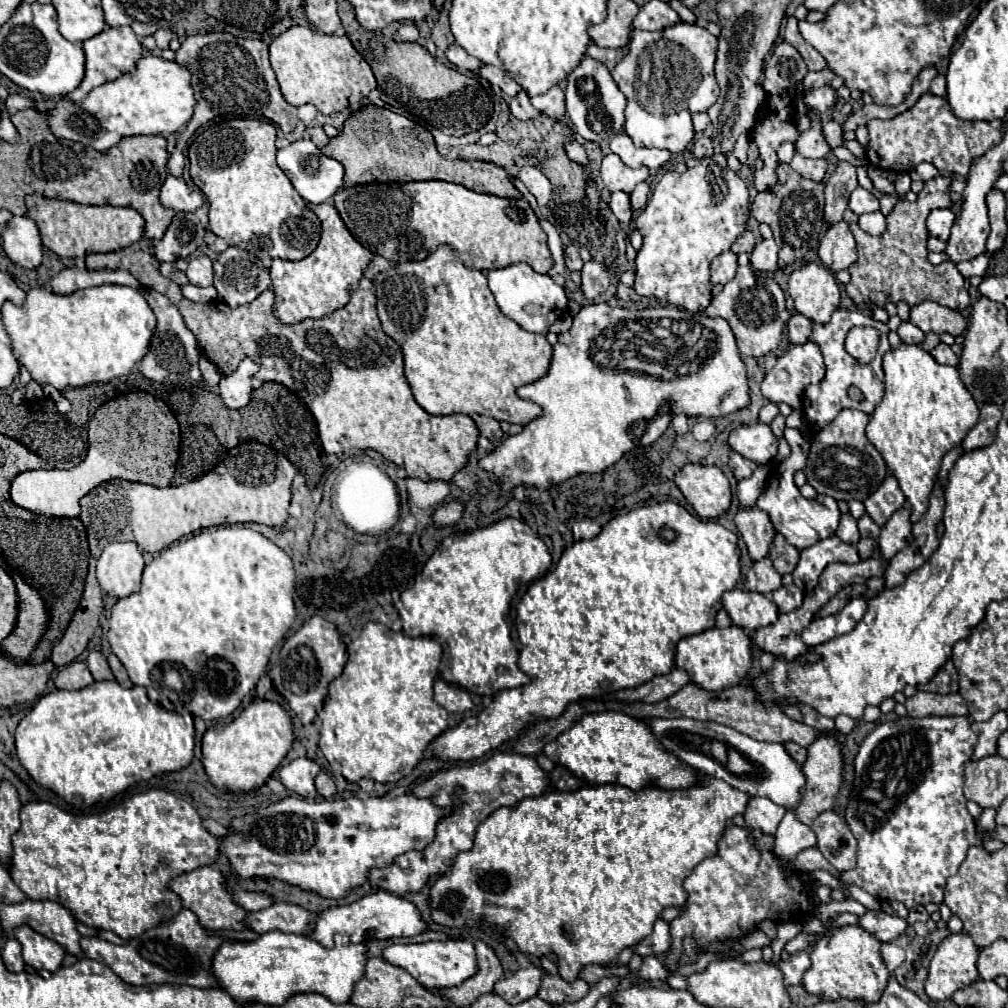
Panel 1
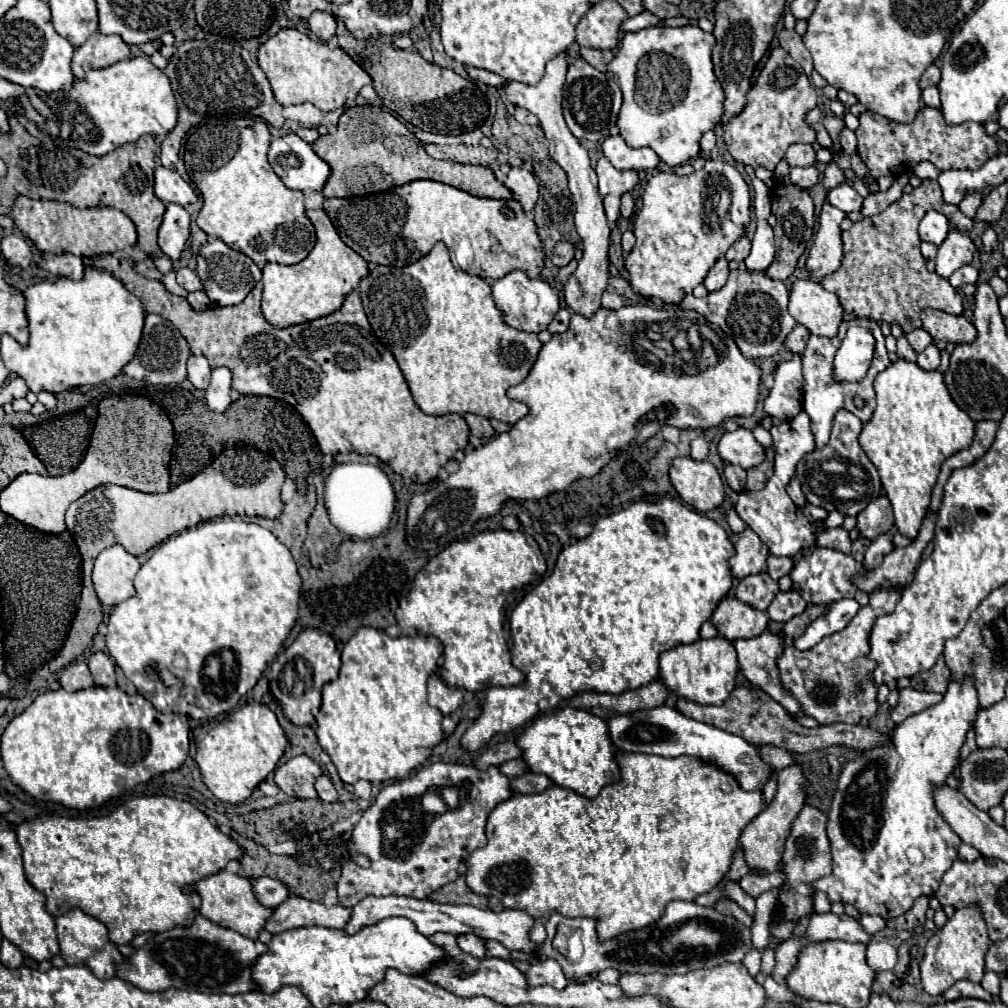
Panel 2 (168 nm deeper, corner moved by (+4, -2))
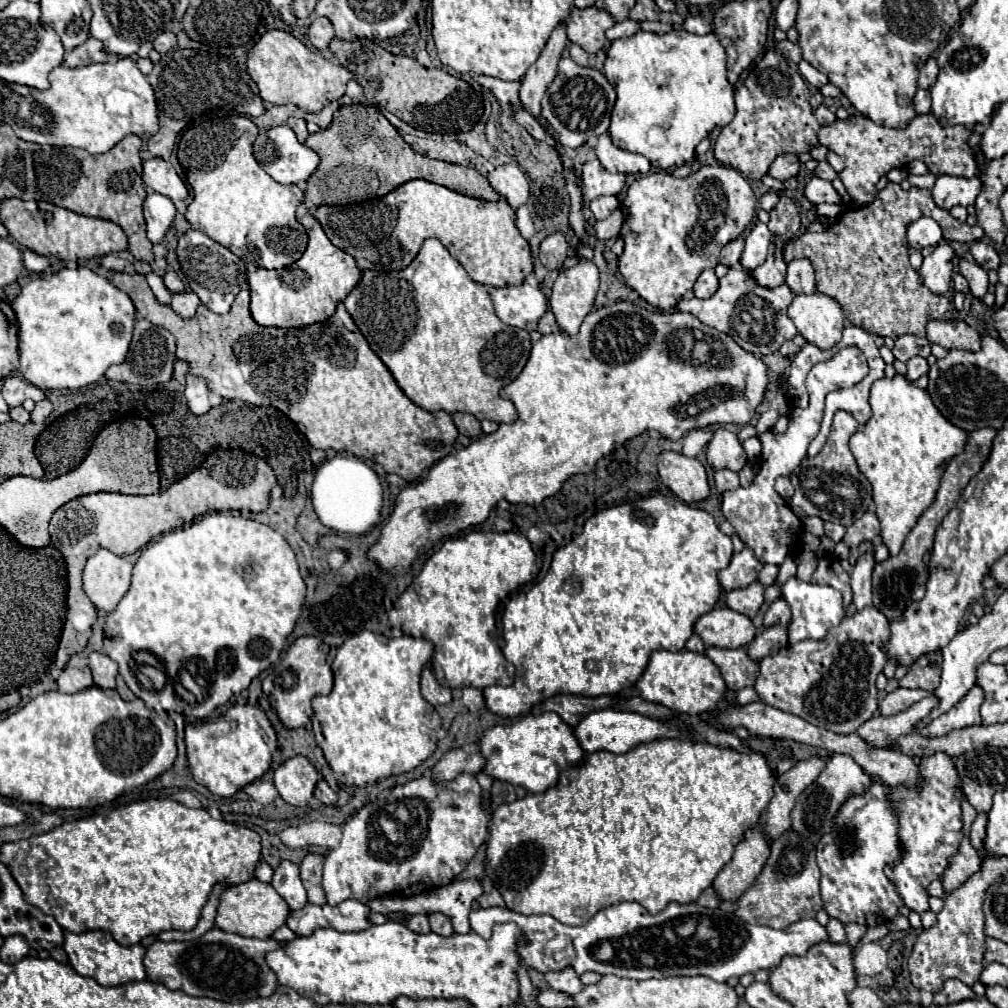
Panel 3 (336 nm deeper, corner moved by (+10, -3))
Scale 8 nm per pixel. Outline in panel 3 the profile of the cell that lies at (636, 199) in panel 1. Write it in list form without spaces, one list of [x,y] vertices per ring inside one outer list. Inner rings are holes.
[[[615,209],[611,213],[609,219],[605,221],[599,221],[593,225],[595,229],[595,237],[597,239],[611,239],[611,237],[619,237],[619,231],[621,231],[621,225],[623,225],[623,211],[621,209]]]

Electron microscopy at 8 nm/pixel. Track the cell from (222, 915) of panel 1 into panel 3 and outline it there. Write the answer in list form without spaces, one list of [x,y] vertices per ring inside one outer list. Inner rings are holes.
[[[249,879],[239,885],[231,885],[225,889],[225,893],[219,899],[215,925],[229,933],[239,933],[243,937],[257,937],[257,939],[269,939],[287,919],[289,905],[283,901],[281,895],[269,885],[261,883],[257,879]]]

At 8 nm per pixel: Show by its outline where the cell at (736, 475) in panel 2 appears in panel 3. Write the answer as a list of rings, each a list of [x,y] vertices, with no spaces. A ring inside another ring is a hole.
[[[719,469],[719,471],[715,471],[715,485],[721,493],[729,491],[729,489],[737,489],[739,487],[739,477],[737,477],[735,471]]]

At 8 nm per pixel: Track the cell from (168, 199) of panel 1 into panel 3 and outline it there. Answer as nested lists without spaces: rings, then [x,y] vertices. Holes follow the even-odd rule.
[[[151,159],[143,163],[143,183],[147,189],[169,197],[171,201],[179,201],[187,197],[187,187],[175,173],[173,165],[163,159]]]

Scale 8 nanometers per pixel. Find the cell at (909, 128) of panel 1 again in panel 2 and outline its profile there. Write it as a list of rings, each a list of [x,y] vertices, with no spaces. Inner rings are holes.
[[[923,106],[917,118],[911,124],[891,122],[879,114],[863,112],[859,116],[857,136],[857,154],[869,170],[869,178],[865,186],[869,194],[877,192],[877,180],[881,176],[895,176],[911,170],[915,164],[929,160],[939,170],[977,170],[981,168],[993,154],[997,154],[997,144],[991,136],[987,136],[985,128],[977,122],[965,122],[959,126],[949,126],[943,120],[941,110]]]

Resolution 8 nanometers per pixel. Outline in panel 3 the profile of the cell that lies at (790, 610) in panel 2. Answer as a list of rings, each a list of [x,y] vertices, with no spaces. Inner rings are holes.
[[[779,597],[779,599],[775,599],[775,601],[769,605],[769,609],[767,609],[767,613],[765,613],[765,619],[763,619],[763,627],[771,627],[771,625],[775,625],[775,623],[787,625],[789,619],[791,619],[791,607],[787,605],[787,601],[785,601],[783,597]]]

